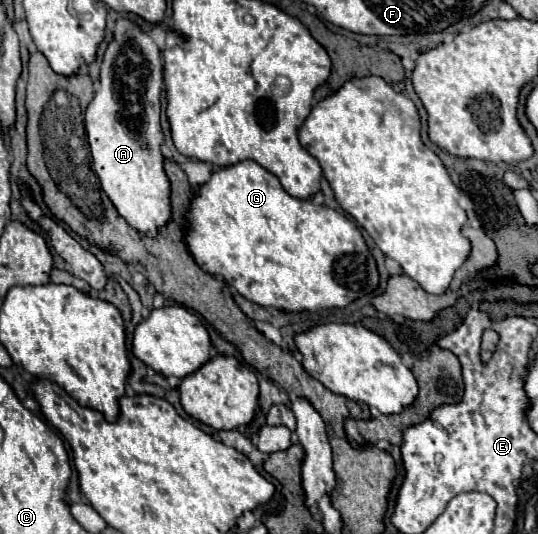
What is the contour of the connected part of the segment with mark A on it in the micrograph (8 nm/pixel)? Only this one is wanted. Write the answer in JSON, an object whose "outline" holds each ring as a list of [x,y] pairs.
{"outline":[[[118,19],[114,41],[100,67],[100,91],[88,105],[84,123],[92,165],[104,193],[128,225],[148,237],[156,237],[160,227],[172,219],[172,189],[160,151],[164,143],[160,127],[162,83],[162,55],[154,41],[130,19]]]}

